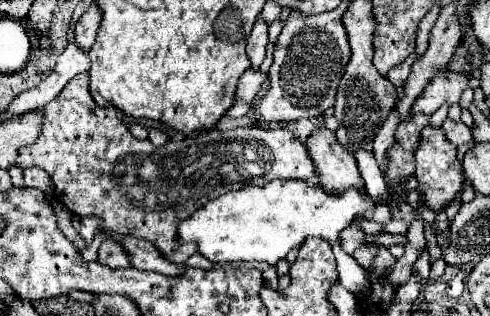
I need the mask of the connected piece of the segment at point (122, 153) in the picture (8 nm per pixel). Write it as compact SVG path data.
M88 73L76 75L76 77L62 89L62 93L60 93L52 103L48 103L42 111L44 111L44 117L46 117L44 127L42 127L42 133L40 133L40 137L38 137L38 141L36 141L34 145L20 149L20 155L18 155L18 159L16 159L18 167L22 167L22 169L26 169L26 167L40 167L40 169L44 169L44 171L50 175L52 183L54 183L54 195L56 195L56 199L58 199L62 205L66 205L72 213L76 213L78 217L96 215L96 217L104 219L104 225L108 225L108 231L112 231L112 233L134 235L134 237L138 237L138 239L152 241L152 243L166 255L166 259L172 261L172 263L184 263L190 255L196 253L196 243L178 243L180 239L176 239L176 227L180 225L180 221L188 219L188 215L192 215L196 209L204 207L204 203L208 203L210 199L216 199L216 197L220 197L220 195L224 195L224 193L228 193L228 191L238 191L238 189L242 189L242 187L246 187L246 185L266 185L266 183L270 183L270 181L274 181L274 179L282 179L282 177L284 177L284 179L294 179L294 177L296 177L296 179L310 179L310 177L316 175L316 167L314 167L314 163L312 163L312 159L310 159L310 155L308 155L306 145L304 145L292 131L288 131L286 127L274 127L274 129L238 127L238 129L232 129L232 131L218 131L218 129L214 129L214 131L198 133L198 135L188 135L188 137L182 139L182 141L168 141L164 147L154 147L148 139L146 139L146 141L138 141L138 139L134 139L132 133L126 129L126 125L122 123L122 119L120 119L120 115L118 115L118 111L116 111L114 107L98 107L98 105L94 105L94 99L90 97L90 91L88 91Z

